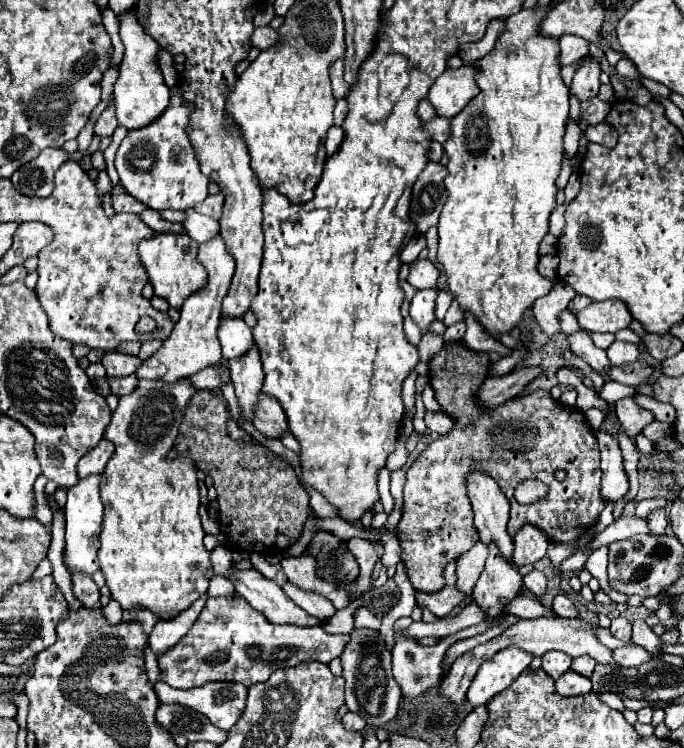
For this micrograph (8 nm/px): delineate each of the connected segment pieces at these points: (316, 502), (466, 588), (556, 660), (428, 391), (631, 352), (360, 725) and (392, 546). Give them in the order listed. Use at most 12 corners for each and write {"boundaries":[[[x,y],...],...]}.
{"boundaries":[[[309,492],[319,518],[337,518],[335,508],[319,492]],[[477,542],[457,558],[457,586],[471,600],[485,568],[485,546]],[[545,652],[541,668],[553,680],[569,670],[565,652]],[[427,384],[423,390],[425,410],[441,412],[433,388]],[[615,340],[607,348],[613,364],[635,362],[639,346]],[[353,712],[341,718],[343,726],[351,732],[361,732],[365,720]],[[385,534],[383,566],[399,564],[401,546],[397,536]]]}

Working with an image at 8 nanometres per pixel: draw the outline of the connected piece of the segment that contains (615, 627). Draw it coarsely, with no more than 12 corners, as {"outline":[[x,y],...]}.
{"outline":[[613,618],[611,634],[623,642],[631,640],[631,622]]}

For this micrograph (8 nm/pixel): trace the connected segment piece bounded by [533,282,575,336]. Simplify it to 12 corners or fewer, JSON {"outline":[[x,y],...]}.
{"outline":[[563,282],[533,304],[547,336],[559,332],[559,312],[575,298]]}

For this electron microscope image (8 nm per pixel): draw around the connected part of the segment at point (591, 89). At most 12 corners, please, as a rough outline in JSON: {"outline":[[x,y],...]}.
{"outline":[[587,56],[569,86],[579,102],[597,96],[601,66]]}

